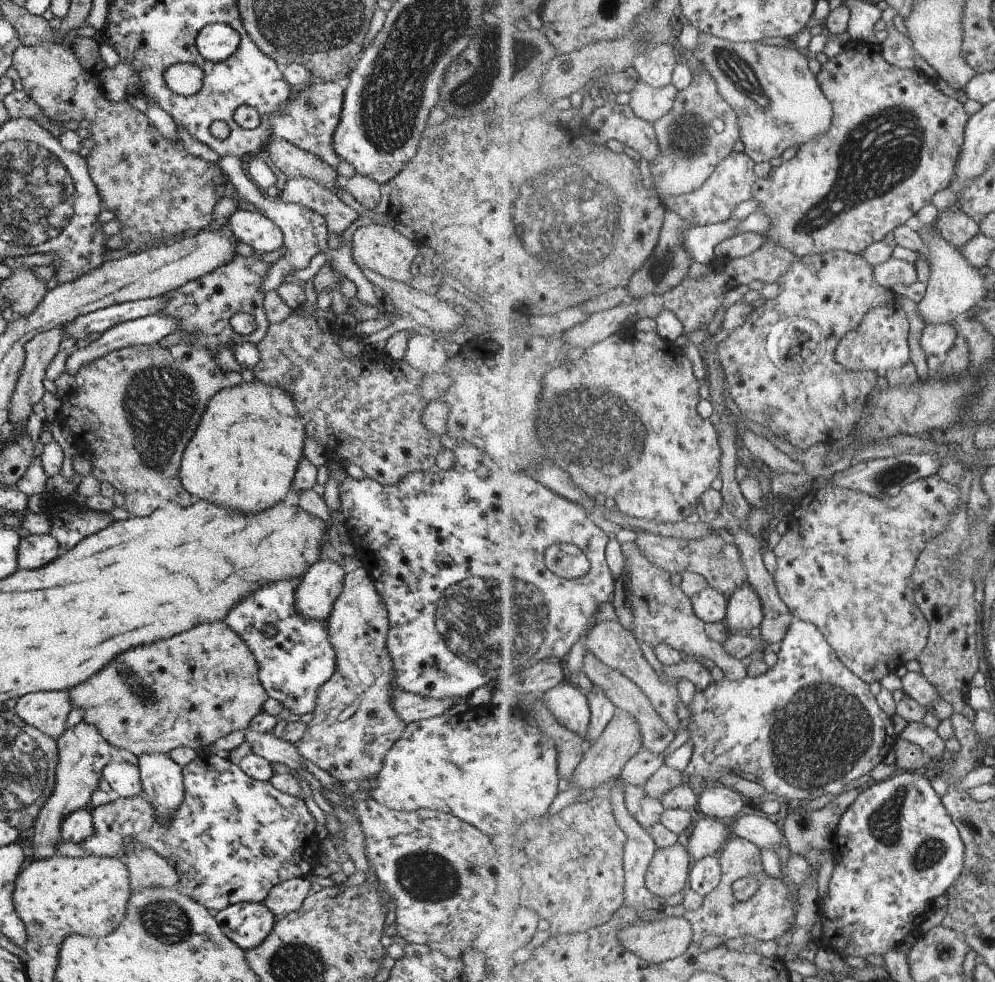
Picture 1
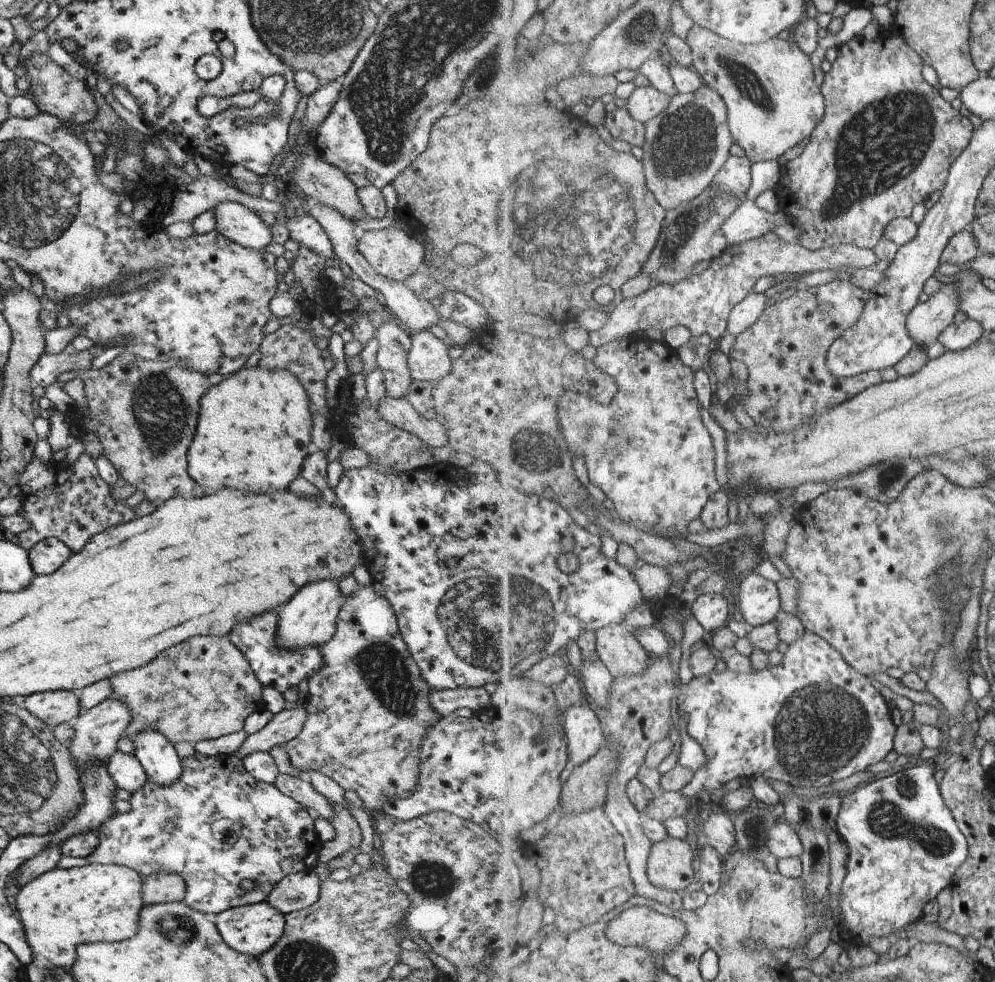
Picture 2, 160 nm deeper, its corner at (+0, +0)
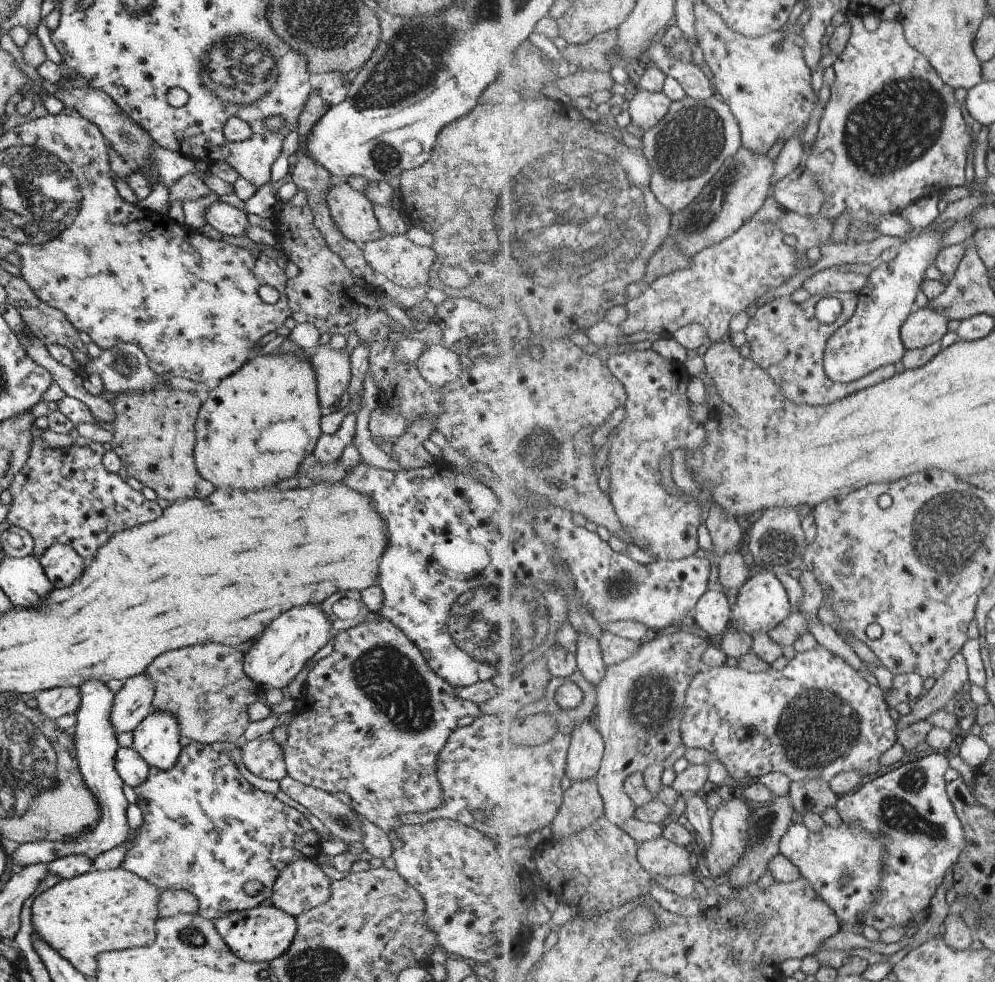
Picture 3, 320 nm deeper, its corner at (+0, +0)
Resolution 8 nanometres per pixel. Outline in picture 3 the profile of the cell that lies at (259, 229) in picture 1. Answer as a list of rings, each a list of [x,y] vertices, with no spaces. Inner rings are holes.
[[[213,201],[204,212],[204,222],[225,236],[240,236],[249,226],[246,214],[227,203]]]

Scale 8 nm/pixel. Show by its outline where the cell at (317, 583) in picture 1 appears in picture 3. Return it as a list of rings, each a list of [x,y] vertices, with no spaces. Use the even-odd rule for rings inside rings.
[[[319,605],[290,608],[274,618],[261,634],[251,641],[251,646],[242,658],[243,672],[255,686],[261,686],[264,692],[269,689],[281,690],[304,667],[305,662],[324,646],[332,634],[330,622]]]

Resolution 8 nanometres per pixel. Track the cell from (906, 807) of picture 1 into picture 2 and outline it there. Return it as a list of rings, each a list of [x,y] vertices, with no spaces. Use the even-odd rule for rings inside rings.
[[[929,760],[923,766],[915,766],[914,768],[897,772],[887,778],[881,780],[870,781],[866,786],[857,789],[855,792],[843,797],[843,804],[840,813],[838,814],[838,831],[843,840],[848,845],[849,861],[847,864],[847,876],[843,882],[843,890],[841,890],[841,910],[843,910],[843,924],[849,930],[849,940],[847,942],[851,945],[867,945],[873,938],[887,938],[893,941],[893,932],[903,928],[909,924],[913,924],[921,920],[923,910],[929,902],[933,902],[939,892],[945,887],[951,887],[958,870],[968,861],[969,858],[969,844],[963,831],[949,809],[948,804],[944,800],[944,796],[939,790],[937,780],[935,780],[936,760]]]

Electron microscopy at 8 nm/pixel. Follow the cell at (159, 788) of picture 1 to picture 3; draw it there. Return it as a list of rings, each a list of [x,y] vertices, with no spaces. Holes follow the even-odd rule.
[[[152,711],[132,730],[132,747],[141,758],[156,769],[170,769],[180,748],[177,719],[163,711]]]

